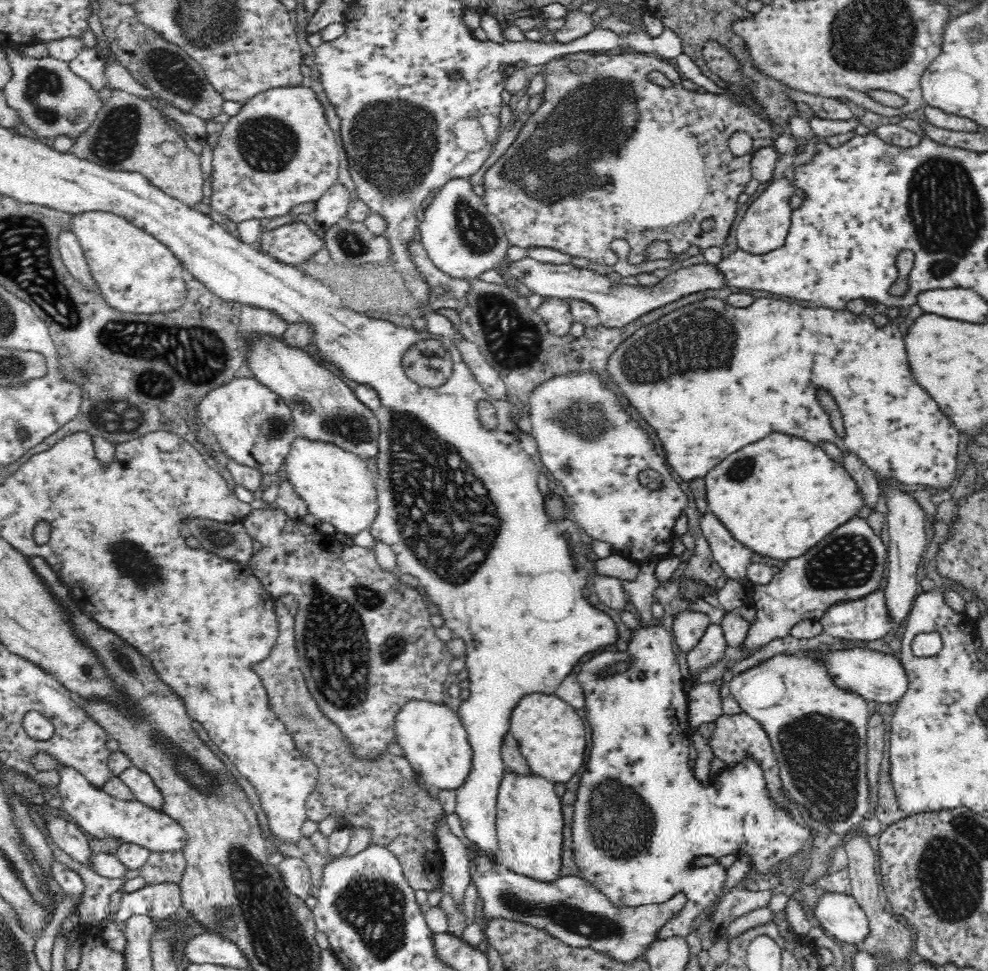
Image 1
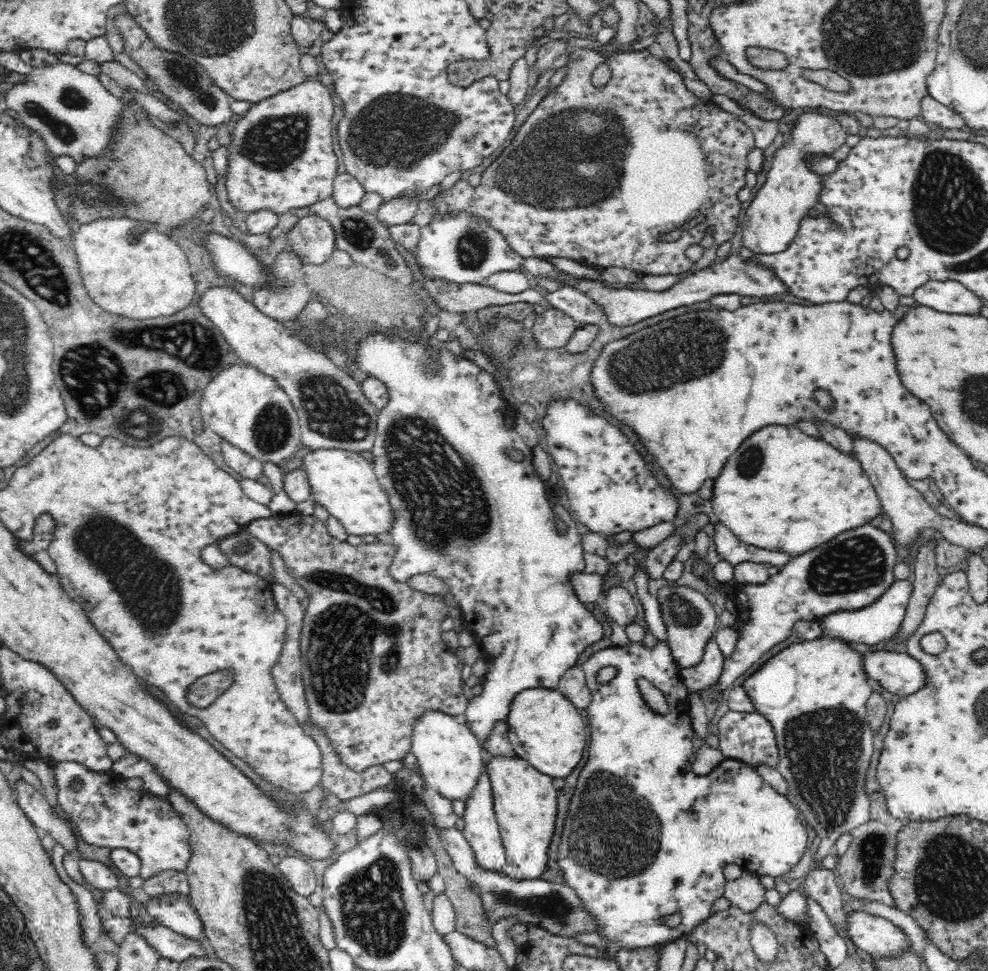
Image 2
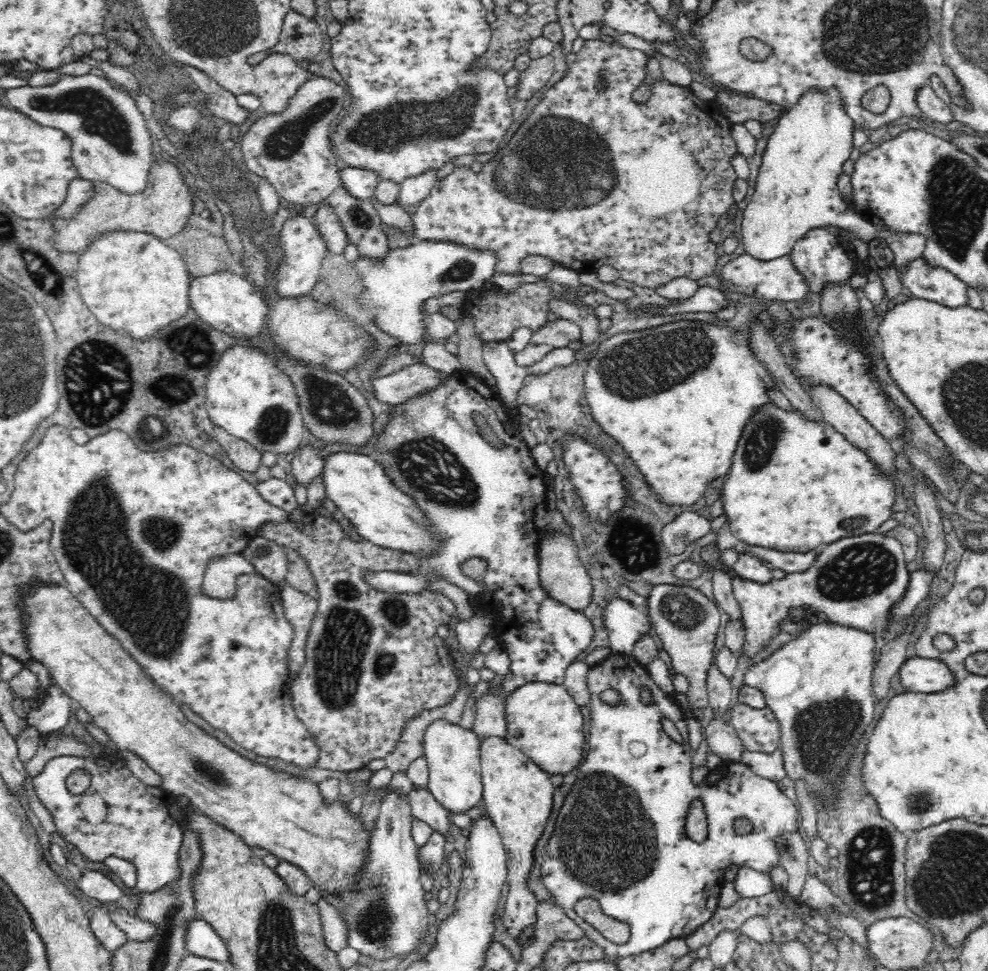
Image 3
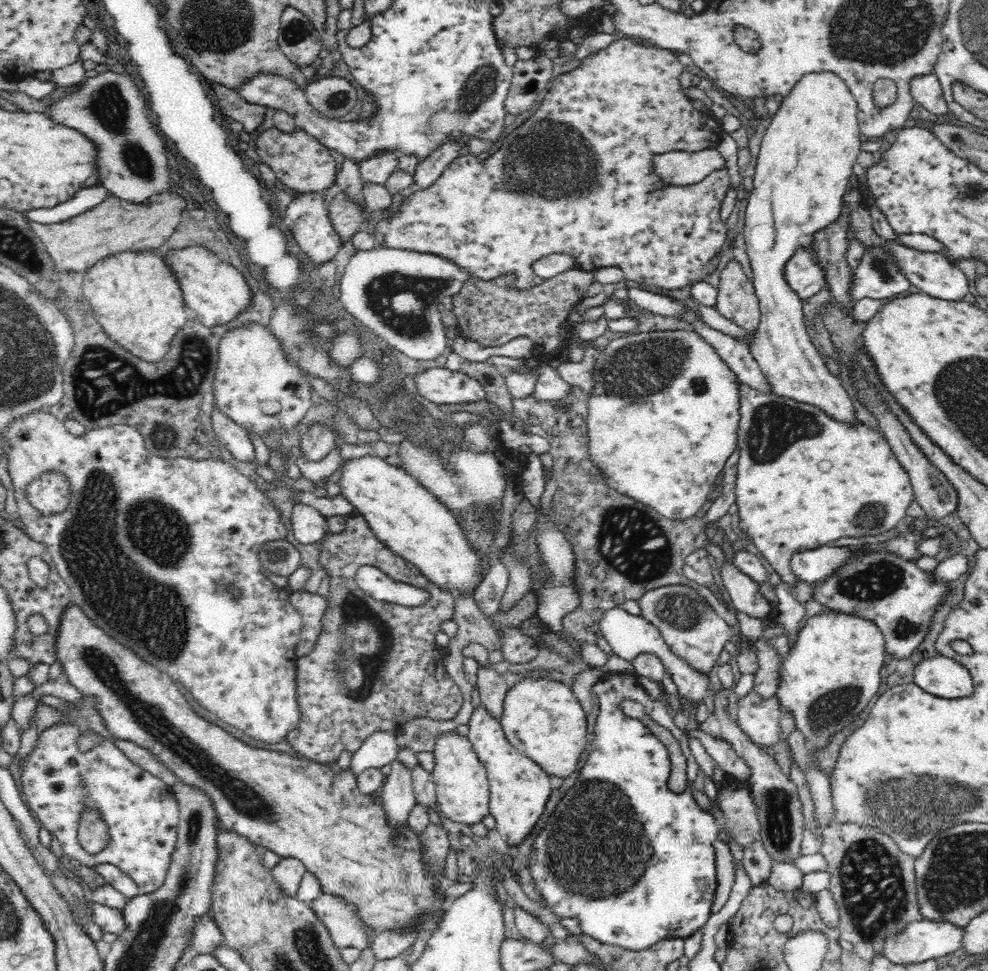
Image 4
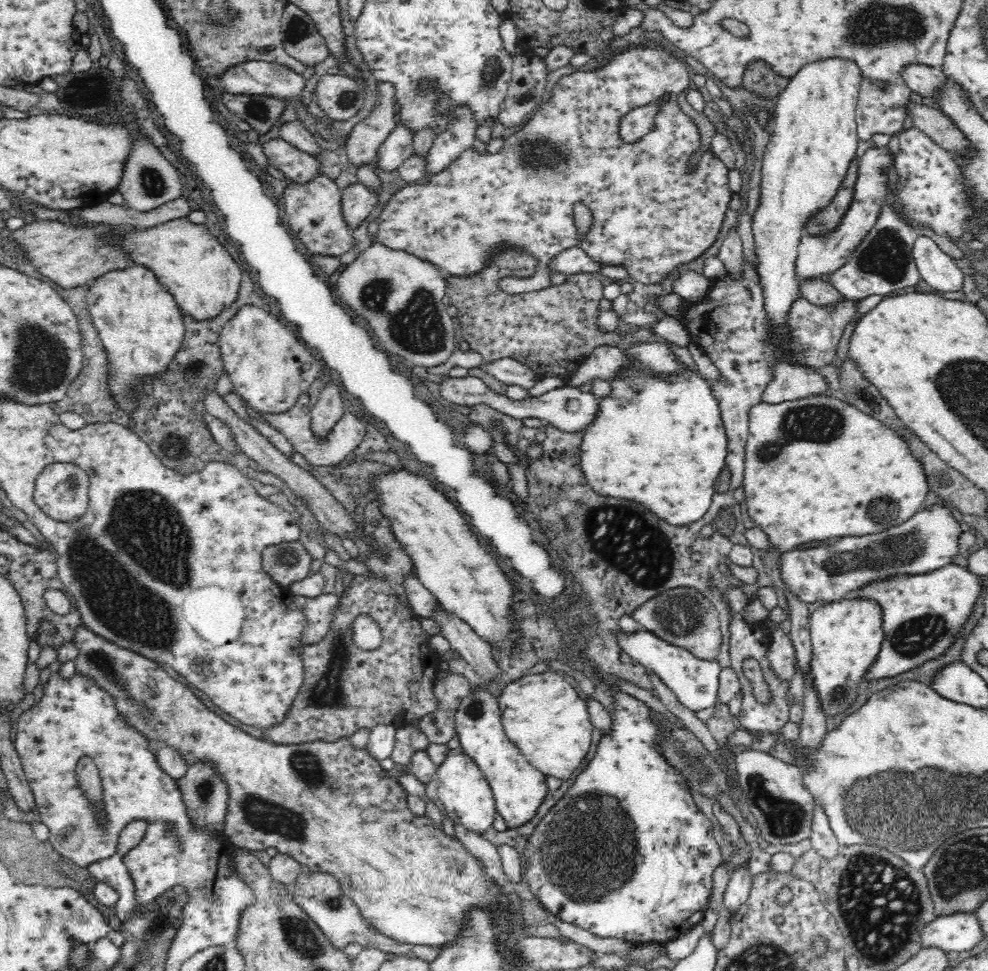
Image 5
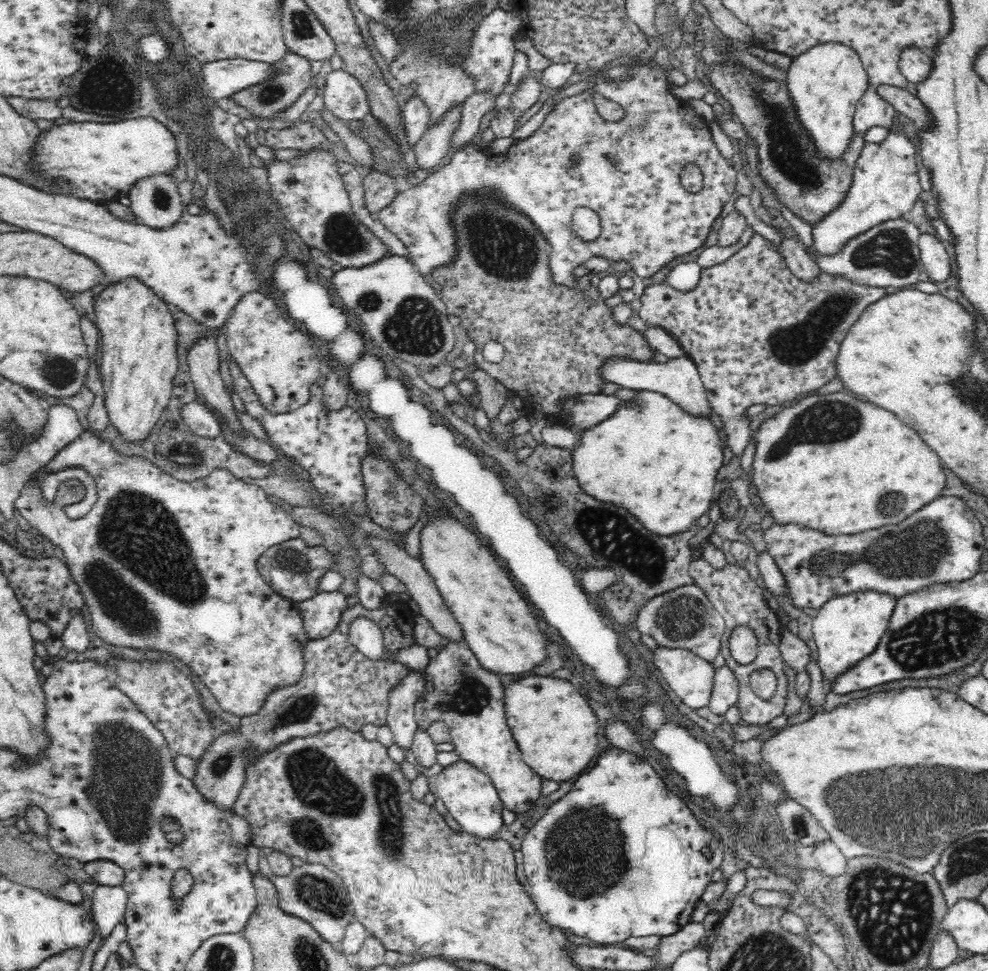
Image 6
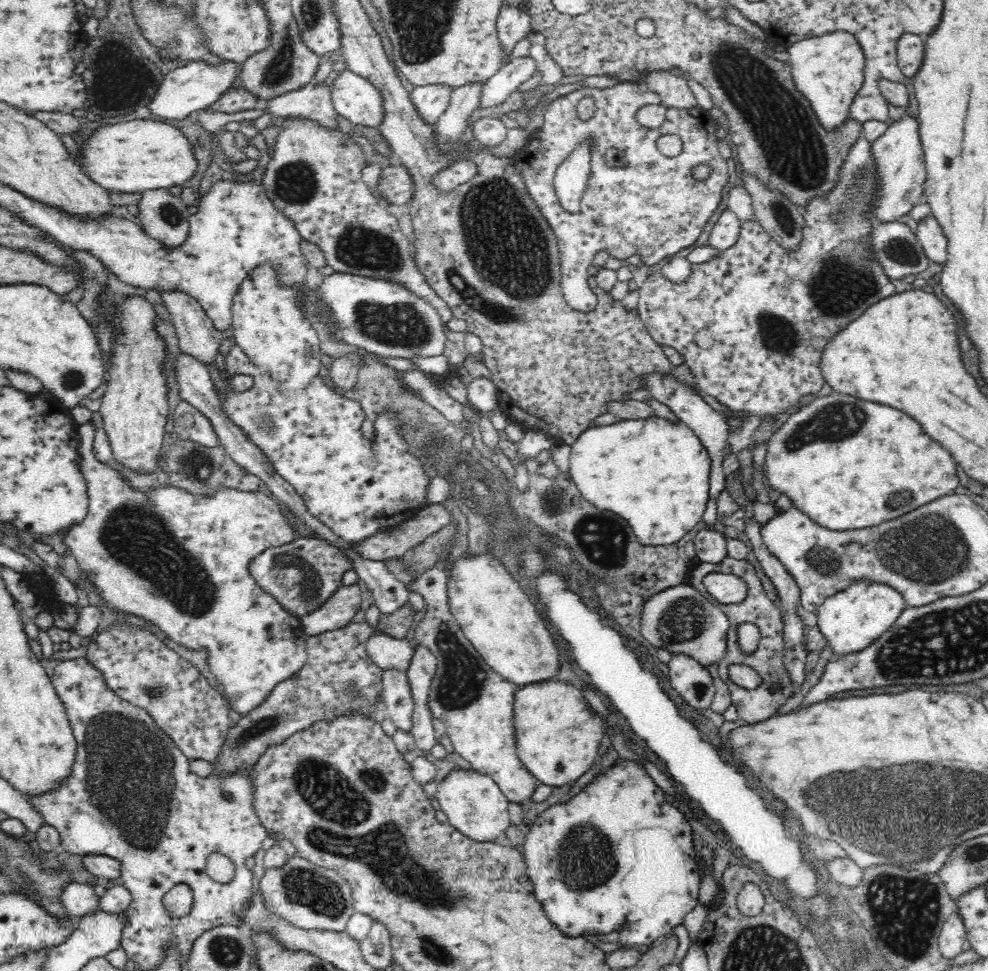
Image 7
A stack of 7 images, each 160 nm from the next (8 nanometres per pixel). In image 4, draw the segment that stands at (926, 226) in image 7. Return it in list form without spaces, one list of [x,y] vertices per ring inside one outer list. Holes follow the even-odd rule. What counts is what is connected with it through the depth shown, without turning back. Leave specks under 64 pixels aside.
[[[900,243],[888,244],[888,247],[898,257],[898,265],[902,267],[902,273],[912,282],[912,285],[920,289],[920,292],[947,301],[962,300],[970,292],[968,278],[948,256],[939,252],[923,251]]]

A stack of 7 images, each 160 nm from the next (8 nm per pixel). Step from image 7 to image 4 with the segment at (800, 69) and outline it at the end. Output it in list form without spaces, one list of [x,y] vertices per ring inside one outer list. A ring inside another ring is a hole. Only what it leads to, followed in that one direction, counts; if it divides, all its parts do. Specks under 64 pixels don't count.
[[[825,70],[802,75],[792,90],[783,97],[778,112],[772,117],[763,136],[754,176],[754,189],[747,194],[746,222],[743,236],[749,256],[753,286],[761,310],[760,322],[748,334],[740,326],[720,314],[715,306],[696,304],[702,320],[712,329],[738,338],[742,341],[757,362],[763,377],[766,378],[770,392],[776,396],[791,398],[798,402],[822,407],[831,418],[842,422],[858,422],[853,402],[848,392],[840,384],[837,375],[826,366],[824,358],[818,353],[806,332],[802,315],[803,298],[787,282],[785,266],[799,249],[798,240],[802,236],[814,234],[833,223],[842,212],[842,198],[852,183],[852,168],[861,152],[861,130],[857,119],[857,102],[838,73]]]

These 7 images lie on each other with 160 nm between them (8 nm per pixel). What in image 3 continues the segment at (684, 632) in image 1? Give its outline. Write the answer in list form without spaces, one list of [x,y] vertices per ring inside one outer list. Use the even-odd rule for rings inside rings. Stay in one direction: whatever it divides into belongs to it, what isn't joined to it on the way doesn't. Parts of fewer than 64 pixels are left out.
[[[656,585],[647,596],[645,611],[653,626],[655,639],[670,655],[675,676],[684,675],[688,679],[686,697],[690,710],[697,720],[702,720],[709,704],[706,680],[715,664],[714,648],[720,630],[721,610],[695,588]]]

